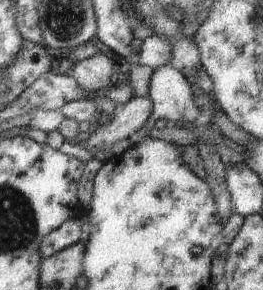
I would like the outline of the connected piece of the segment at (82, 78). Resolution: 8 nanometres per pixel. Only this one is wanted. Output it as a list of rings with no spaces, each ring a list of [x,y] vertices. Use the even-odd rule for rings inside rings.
[[[100,47],[100,51],[92,57],[83,61],[76,60],[69,74],[90,94],[97,91],[101,93],[111,87],[114,63],[108,55],[104,55]]]

